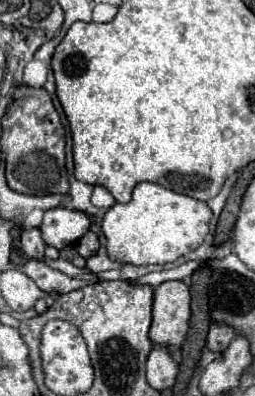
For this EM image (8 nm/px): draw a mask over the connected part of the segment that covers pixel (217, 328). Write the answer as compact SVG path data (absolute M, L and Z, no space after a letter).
M212 323L210 325L210 333L208 333L208 343L206 343L206 347L210 349L210 351L216 351L216 353L220 353L220 351L224 351L228 345L230 345L230 341L236 337L236 329L234 327L230 327L230 325L226 325L226 323Z

